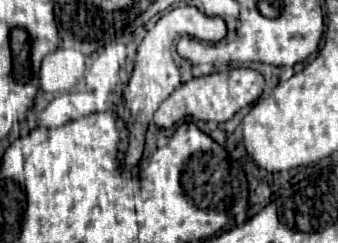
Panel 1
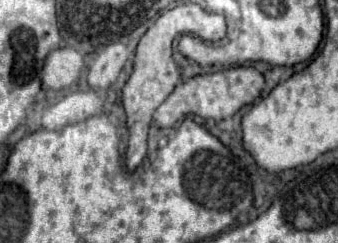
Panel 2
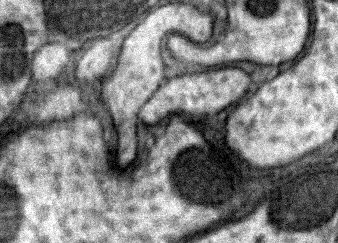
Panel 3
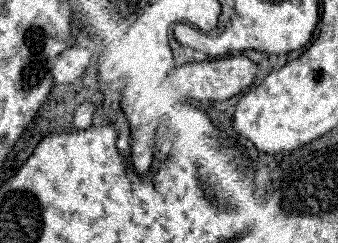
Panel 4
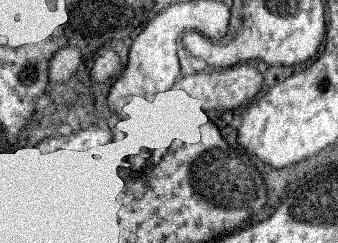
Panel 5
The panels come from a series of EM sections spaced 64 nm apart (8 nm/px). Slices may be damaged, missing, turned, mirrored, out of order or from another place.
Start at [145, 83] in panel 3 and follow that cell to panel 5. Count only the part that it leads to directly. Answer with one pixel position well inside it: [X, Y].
[153, 67]

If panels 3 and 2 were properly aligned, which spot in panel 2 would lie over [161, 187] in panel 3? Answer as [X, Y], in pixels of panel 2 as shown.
[175, 190]

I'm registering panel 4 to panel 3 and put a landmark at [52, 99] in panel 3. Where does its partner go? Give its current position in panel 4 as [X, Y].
[72, 106]

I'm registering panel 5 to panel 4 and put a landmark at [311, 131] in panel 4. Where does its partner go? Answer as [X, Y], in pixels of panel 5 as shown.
[316, 145]

